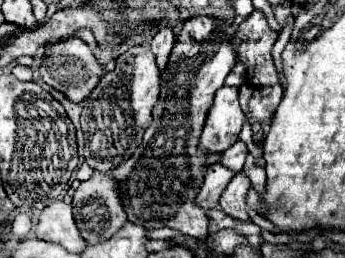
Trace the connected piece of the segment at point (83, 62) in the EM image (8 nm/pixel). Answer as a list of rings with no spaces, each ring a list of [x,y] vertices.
[[[66,39],[62,43],[56,43],[56,45],[48,47],[44,57],[42,57],[42,63],[40,63],[42,81],[46,85],[62,91],[72,103],[80,103],[86,97],[90,97],[90,93],[94,91],[94,87],[98,85],[102,75],[104,75],[104,67],[92,55],[88,45],[80,39]]]

